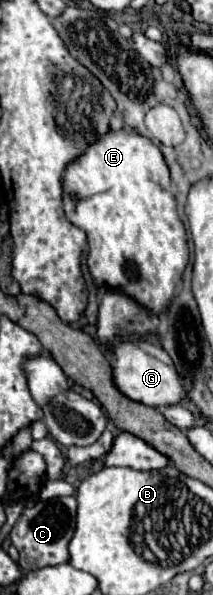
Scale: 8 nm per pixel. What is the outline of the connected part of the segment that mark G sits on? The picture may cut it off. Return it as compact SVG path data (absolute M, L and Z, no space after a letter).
M133 341L117 345L113 359L113 379L121 393L149 407L179 405L187 397L185 387L181 387L181 377L173 367L173 359L169 359L169 353L163 347L153 345L149 341Z

